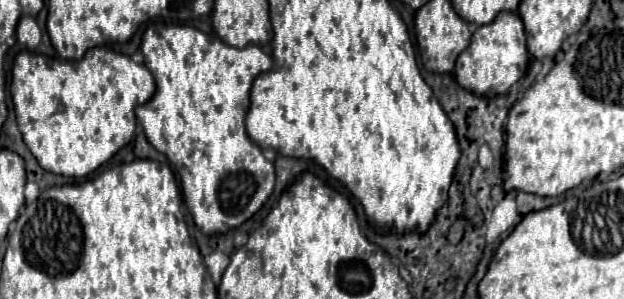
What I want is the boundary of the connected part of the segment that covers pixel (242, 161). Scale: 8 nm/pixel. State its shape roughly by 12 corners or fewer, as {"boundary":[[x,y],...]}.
{"boundary":[[187,25],[141,37],[135,109],[205,235],[267,201],[245,131],[273,59]]}

